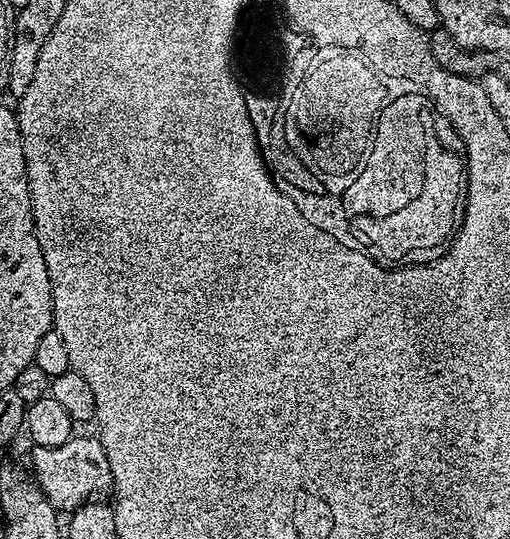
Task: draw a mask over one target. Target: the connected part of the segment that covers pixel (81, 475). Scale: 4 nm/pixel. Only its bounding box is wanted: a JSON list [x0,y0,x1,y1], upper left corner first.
[31,435,113,511]

